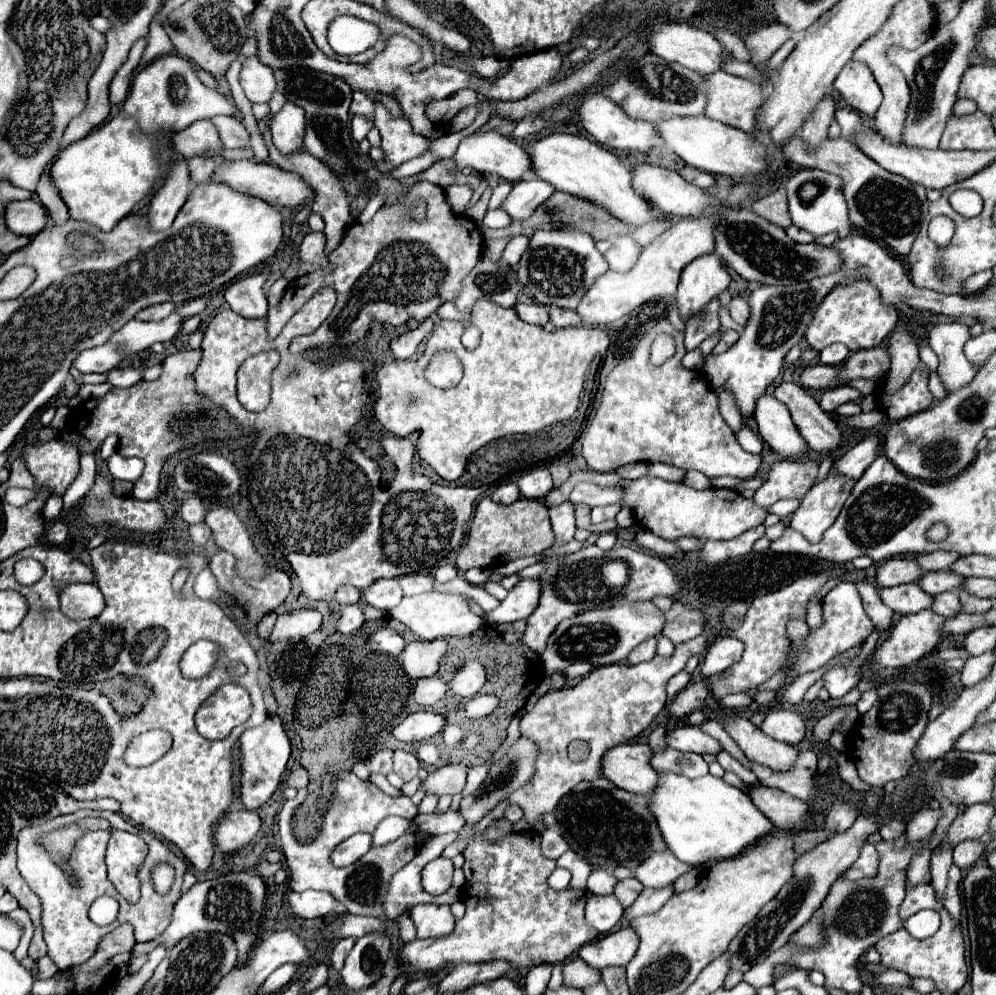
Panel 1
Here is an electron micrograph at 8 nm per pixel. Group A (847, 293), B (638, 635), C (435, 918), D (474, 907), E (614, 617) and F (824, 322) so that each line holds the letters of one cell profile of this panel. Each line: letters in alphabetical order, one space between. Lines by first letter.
A F
B E
C
D

